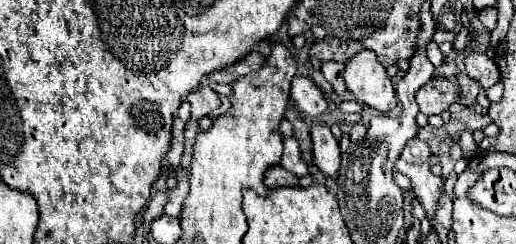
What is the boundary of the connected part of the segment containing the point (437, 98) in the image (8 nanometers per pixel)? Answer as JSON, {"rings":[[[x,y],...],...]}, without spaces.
{"rings":[[[445,75],[433,77],[427,85],[423,85],[417,91],[419,109],[425,115],[441,115],[445,109],[449,109],[451,103],[455,103],[459,99],[461,99],[461,93]]]}

